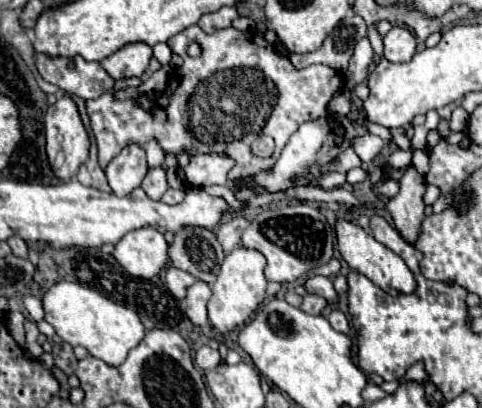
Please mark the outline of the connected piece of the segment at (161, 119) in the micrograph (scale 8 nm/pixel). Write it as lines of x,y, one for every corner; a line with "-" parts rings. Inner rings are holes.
190,26
182,32
178,32
176,36
172,36
166,44
174,54
182,56
184,64
170,78
168,88
152,100
150,110
144,110
136,98
118,100
114,96
116,90
122,90
128,86
138,88
142,84
140,78
118,80
116,86
112,86
112,90
108,90
108,94
102,94
100,98
94,98
94,100
86,100
86,112
88,112
90,126
92,126
96,144
98,144
98,162
100,162
102,170
108,166
108,162
116,154
120,154
120,150
124,146
128,146
132,142
142,146
150,140
156,140
160,144
160,148
164,150
164,154
178,156
178,154
186,152
188,156
192,156
192,154
216,152
216,154
230,156
236,162
230,178
236,182
236,180
240,180
240,176
250,176
264,168
270,168
278,160
290,134
294,134
302,122
326,116
328,114
326,104
342,88
342,76
336,70
332,70
330,66
322,66
322,64
314,64
304,70
296,70
290,64
290,60
286,56
280,56
274,50
274,46
270,42
266,42
266,38
262,34
258,34
256,30
240,32
236,28
224,28
224,30
216,30
214,34
206,34
200,30
200,26
-
192,42
196,42
202,50
202,54
198,58
190,58
186,54
188,44
192,44
-
256,134
268,134
274,138
276,150
270,158
256,158
250,152
250,144
256,138

